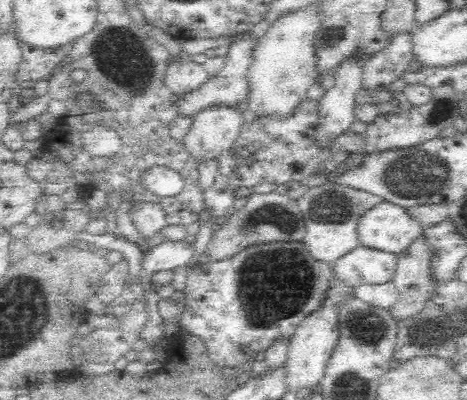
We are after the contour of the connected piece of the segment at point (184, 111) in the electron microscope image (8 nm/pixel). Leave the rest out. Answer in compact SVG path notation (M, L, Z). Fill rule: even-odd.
M245 36L230 45L230 52L225 57L225 66L214 77L209 77L204 84L185 93L173 92L169 94L169 101L174 110L182 118L196 116L208 108L242 108L245 92L247 91L247 80L245 79L249 65L252 62L252 52L255 44L250 36Z

